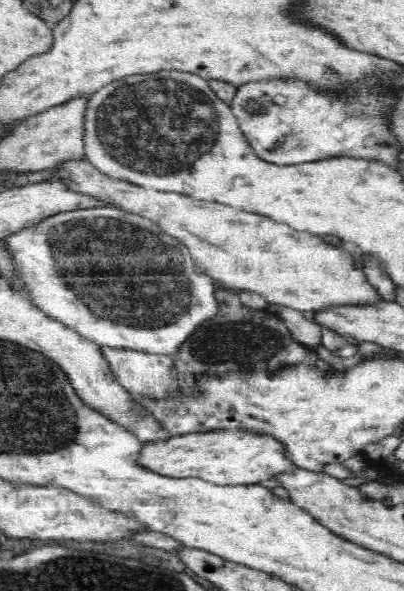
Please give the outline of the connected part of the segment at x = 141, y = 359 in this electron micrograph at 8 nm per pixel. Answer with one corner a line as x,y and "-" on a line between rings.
100,345
98,348
116,380
130,393
164,396
169,386
176,386
180,382
172,369
173,358
170,355
108,345

